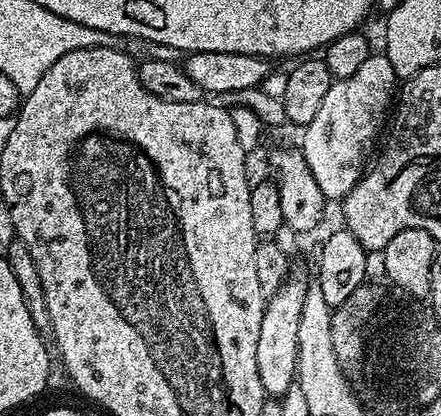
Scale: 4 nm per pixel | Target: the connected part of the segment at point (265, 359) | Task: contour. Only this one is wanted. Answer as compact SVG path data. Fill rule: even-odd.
M296 275L289 276L284 286L267 298L262 327L258 327L258 379L262 379L262 387L269 398L279 399L296 381L296 364L298 363L298 323L302 320L302 303L306 303L306 291L309 282Z

